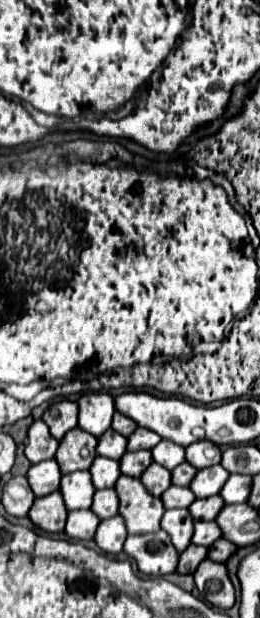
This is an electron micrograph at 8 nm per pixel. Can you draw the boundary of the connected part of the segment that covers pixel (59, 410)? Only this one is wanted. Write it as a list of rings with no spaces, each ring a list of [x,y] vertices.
[[[61,400],[49,406],[43,414],[43,422],[49,426],[51,436],[61,440],[65,432],[77,426],[77,404],[71,400]]]

